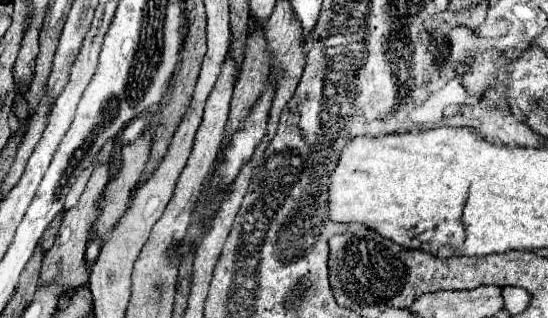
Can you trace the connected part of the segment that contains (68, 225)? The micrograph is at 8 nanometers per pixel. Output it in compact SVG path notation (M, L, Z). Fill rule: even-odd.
M109 162L105 164L95 164L93 166L93 174L87 182L87 188L81 196L81 200L77 202L75 208L71 208L67 214L65 214L65 220L57 232L57 240L53 244L53 248L45 254L43 258L43 268L41 268L41 276L39 276L39 284L45 286L45 284L51 284L53 280L61 280L67 288L69 286L81 286L81 284L89 284L89 266L87 262L83 260L85 256L85 246L87 246L87 234L89 234L89 228L91 224L97 220L99 216L99 202L103 198L103 190L107 186L107 180L109 180Z

